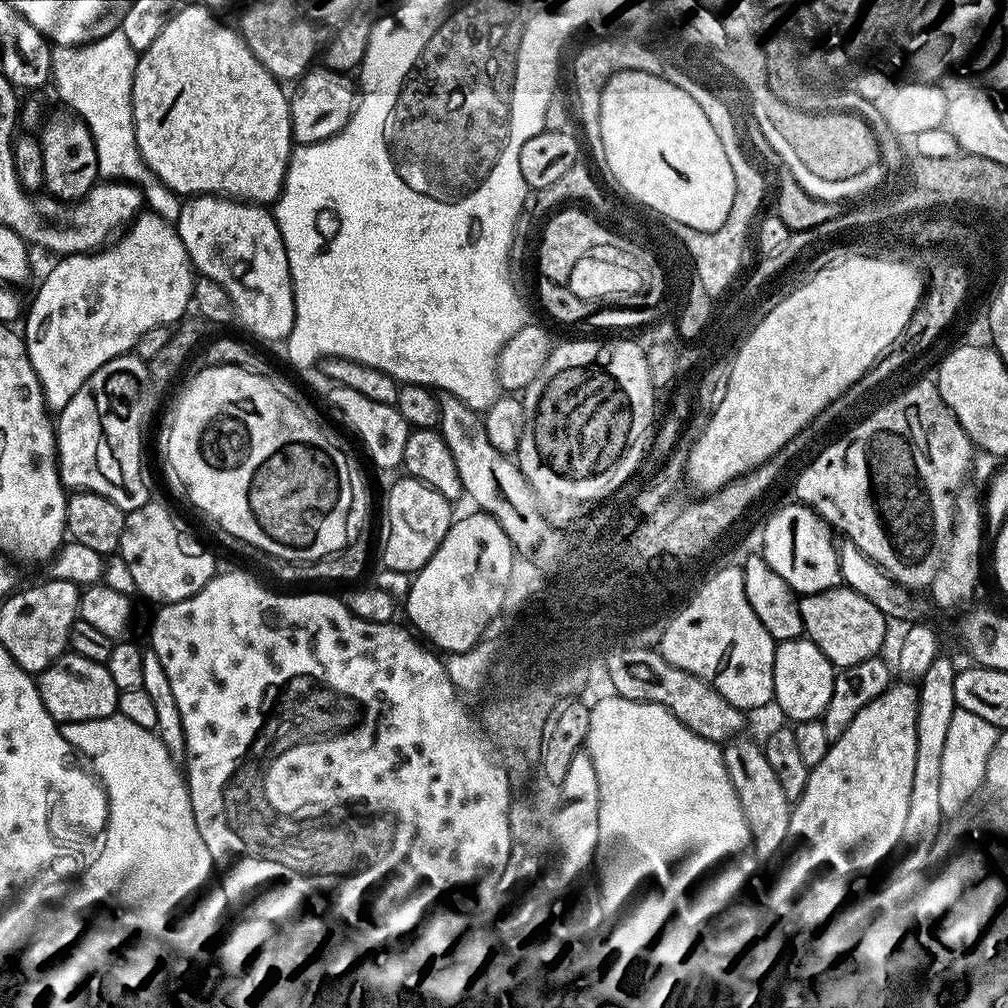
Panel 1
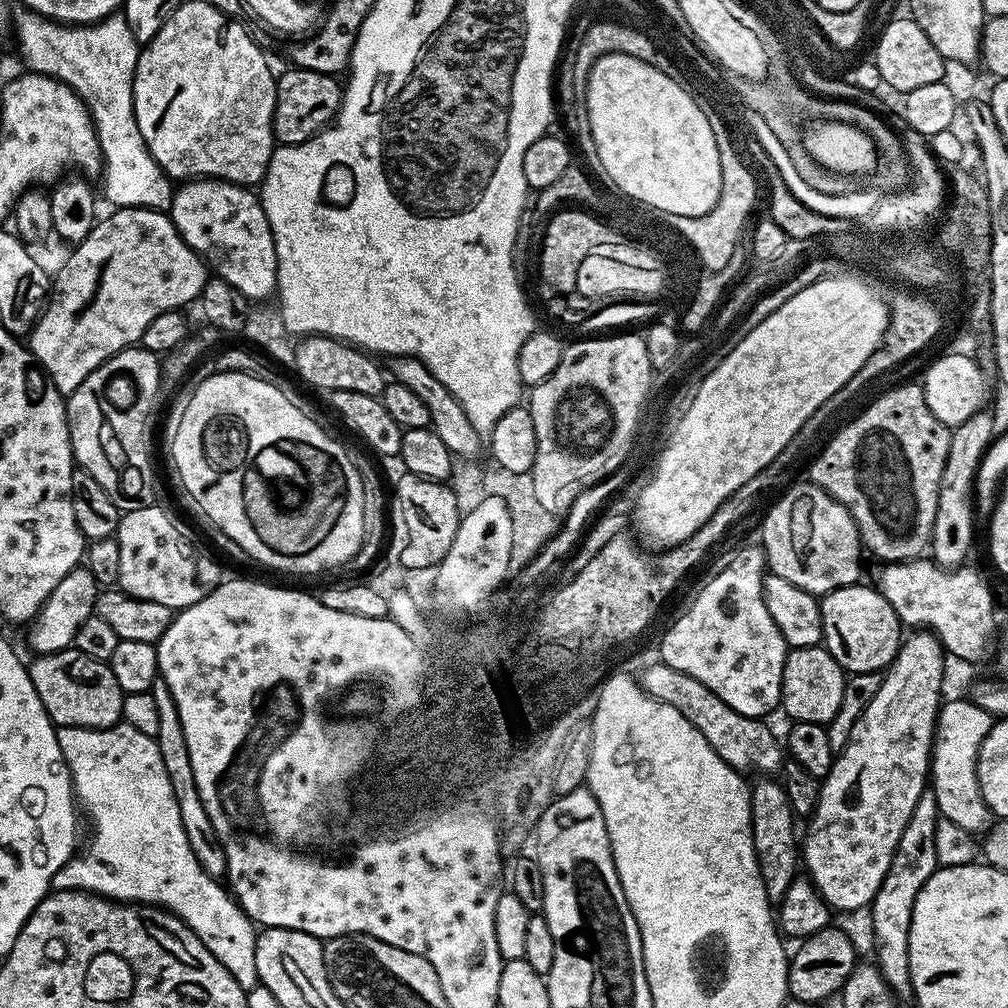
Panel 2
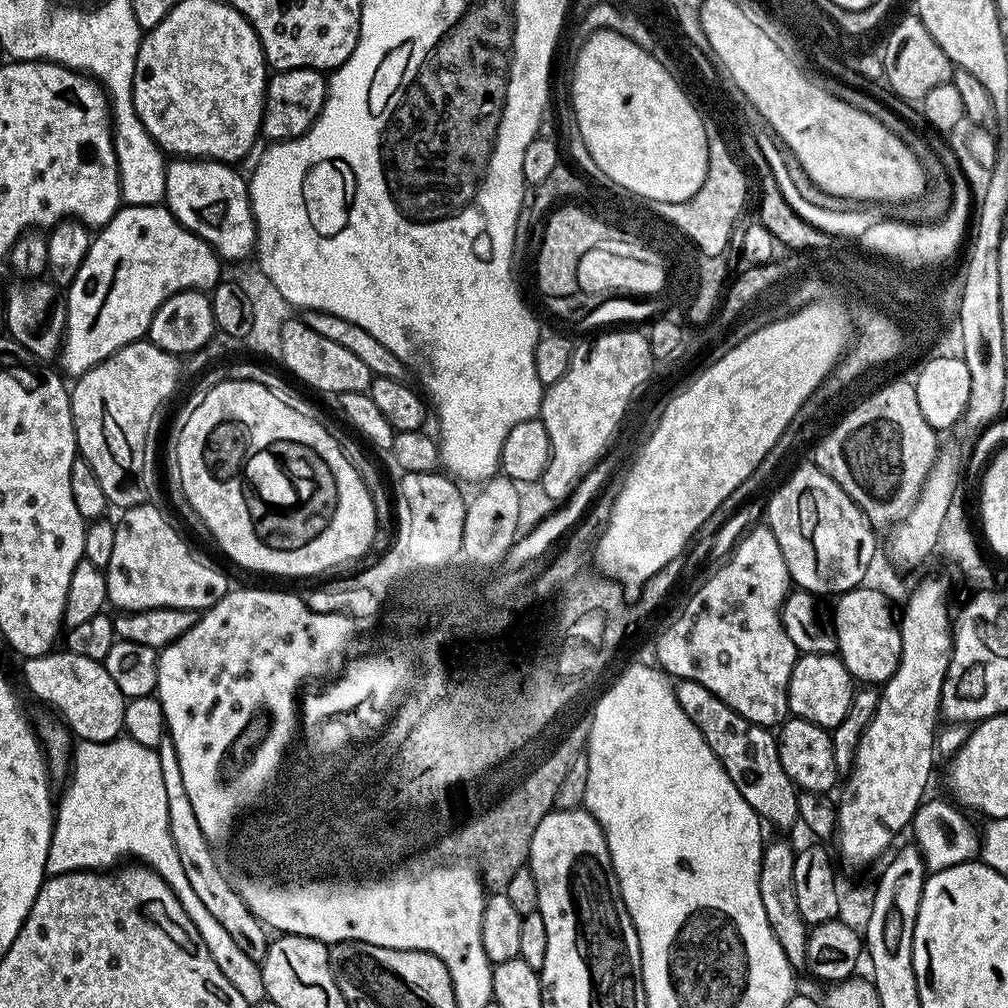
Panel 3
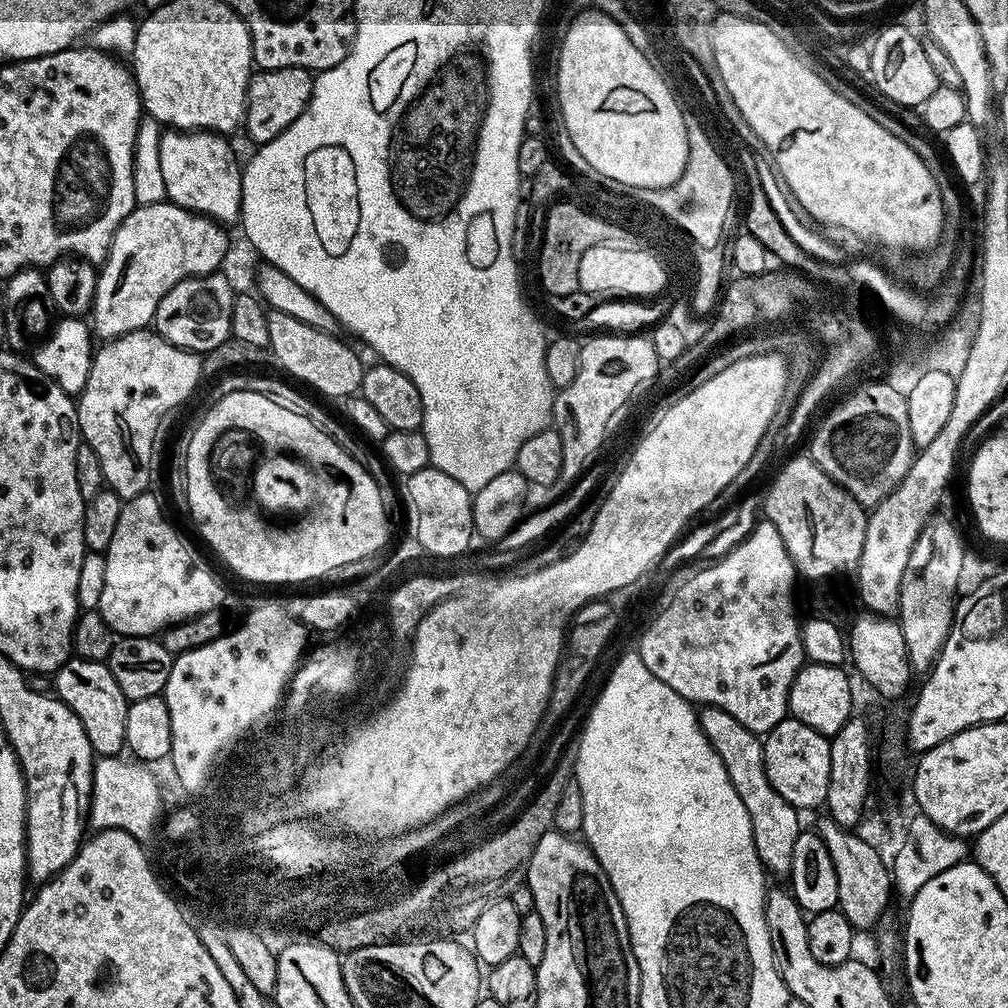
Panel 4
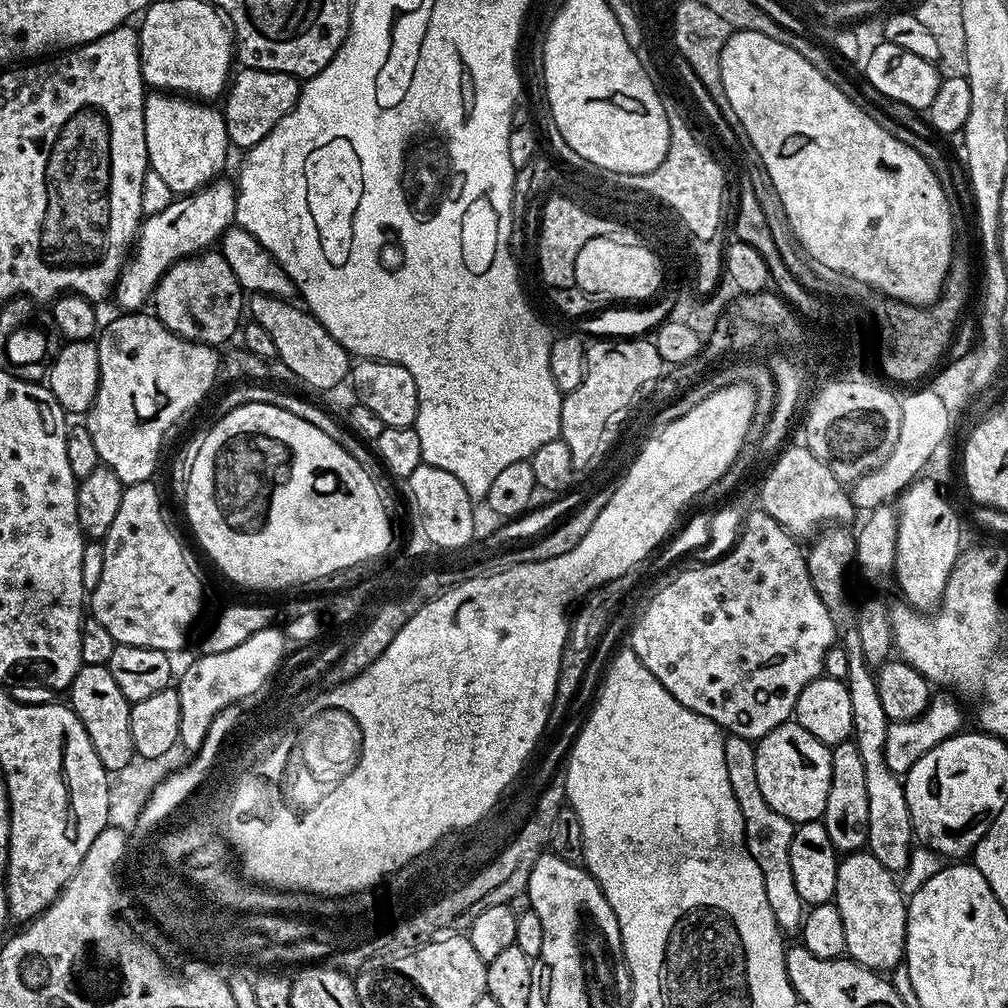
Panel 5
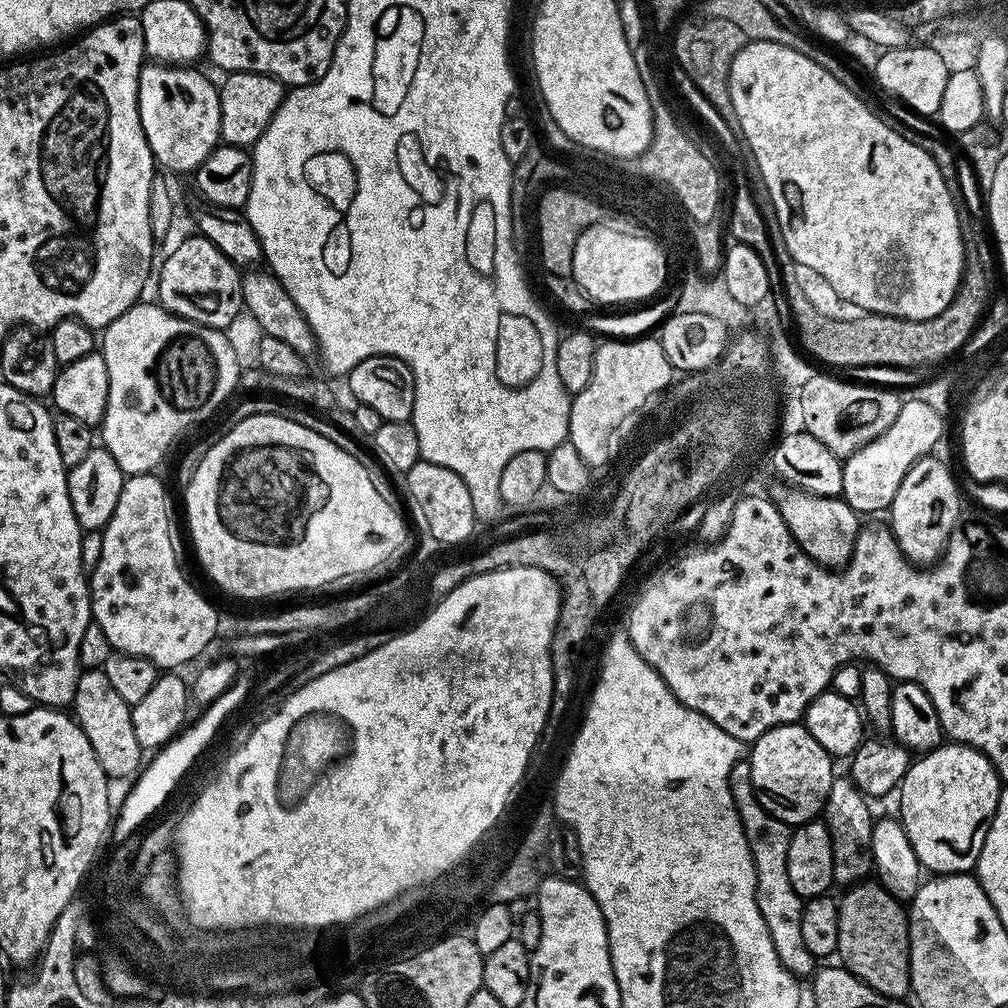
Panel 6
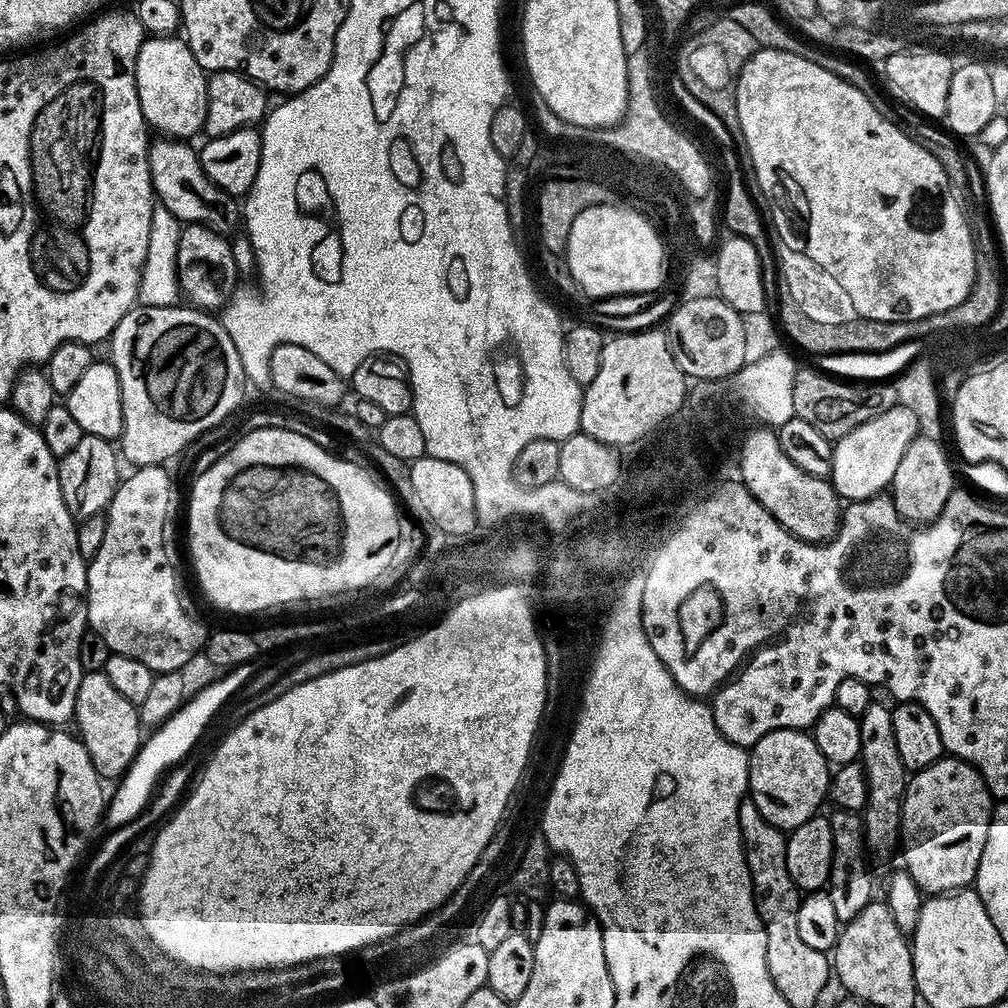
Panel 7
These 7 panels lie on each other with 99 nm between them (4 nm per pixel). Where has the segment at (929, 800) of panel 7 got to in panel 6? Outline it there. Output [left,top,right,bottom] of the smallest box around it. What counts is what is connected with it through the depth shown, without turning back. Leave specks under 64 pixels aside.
[898,742,1001,876]

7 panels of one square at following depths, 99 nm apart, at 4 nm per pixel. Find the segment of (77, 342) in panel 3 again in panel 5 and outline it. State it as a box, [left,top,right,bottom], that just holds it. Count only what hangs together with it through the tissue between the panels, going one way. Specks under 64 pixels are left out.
[114,178,238,310]

